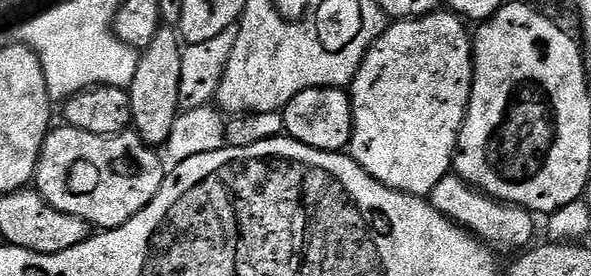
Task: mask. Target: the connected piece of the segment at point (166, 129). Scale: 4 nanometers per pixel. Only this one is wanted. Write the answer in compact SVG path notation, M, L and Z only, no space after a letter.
M172 28L160 29L147 48L139 51L138 70L134 72L134 80L126 88L131 97L133 129L153 148L165 145L180 113L179 80L183 58L181 51L182 42L177 31Z

